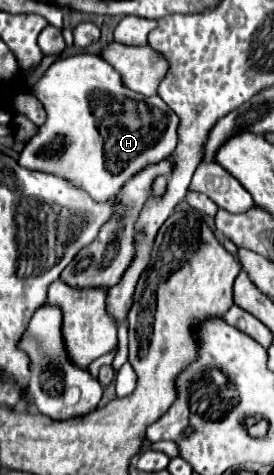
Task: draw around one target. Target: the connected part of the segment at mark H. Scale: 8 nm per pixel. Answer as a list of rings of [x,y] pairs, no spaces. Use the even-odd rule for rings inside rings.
[[[74,54],[54,62],[36,82],[32,92],[44,104],[46,122],[38,128],[32,140],[26,142],[18,160],[20,166],[64,178],[74,186],[80,186],[80,190],[96,202],[108,202],[140,168],[170,156],[176,148],[180,126],[176,112],[168,108],[160,96],[144,98],[142,94],[128,90],[122,84],[120,74],[102,56]]]

